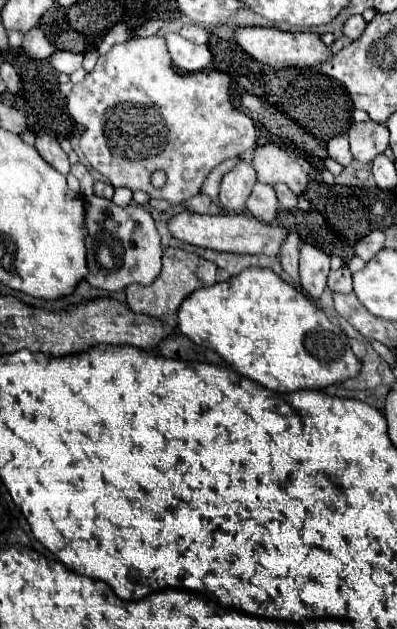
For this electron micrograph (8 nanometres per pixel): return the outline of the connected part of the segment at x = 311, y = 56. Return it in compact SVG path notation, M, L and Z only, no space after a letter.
M241 27L235 31L235 41L249 53L255 61L269 65L273 69L283 67L315 67L333 57L331 49L321 41L317 33L285 33L273 27Z

